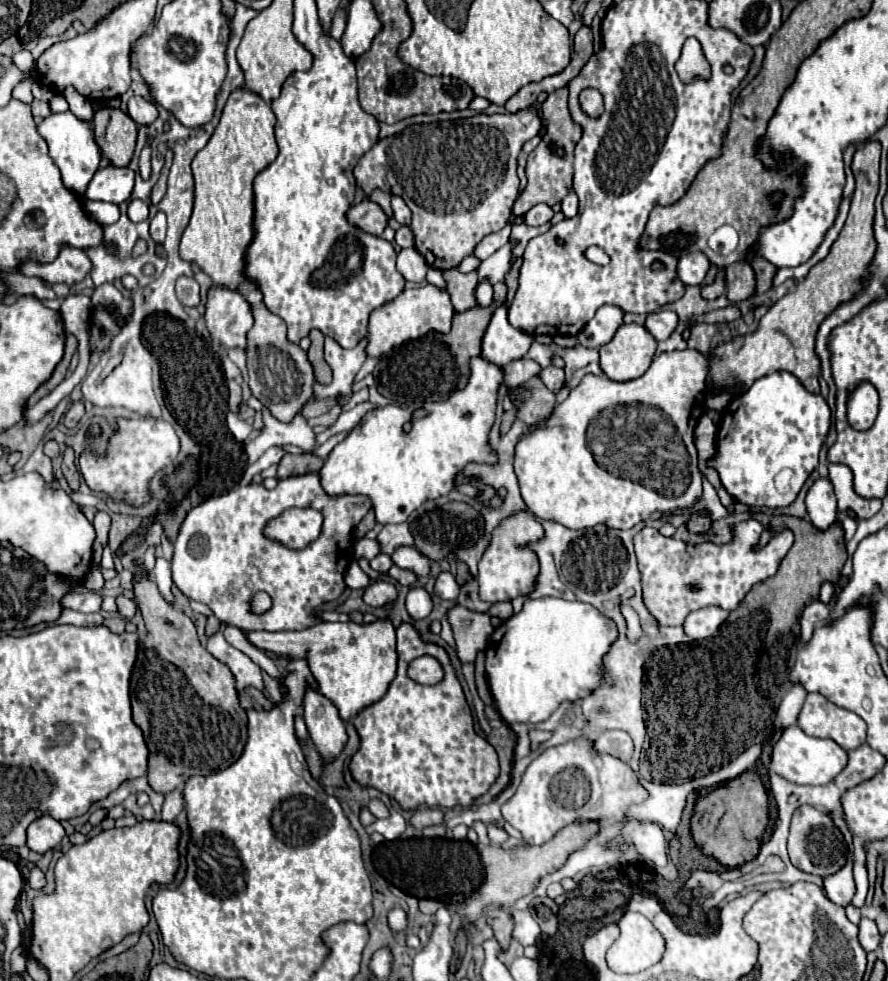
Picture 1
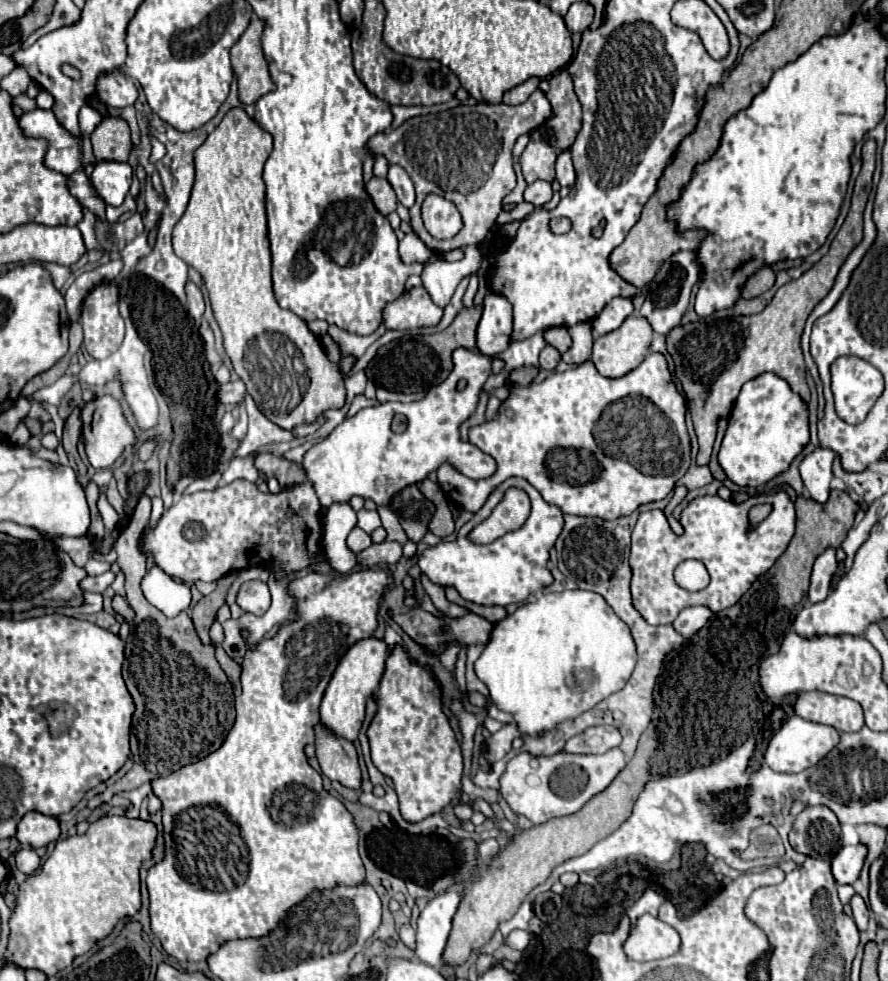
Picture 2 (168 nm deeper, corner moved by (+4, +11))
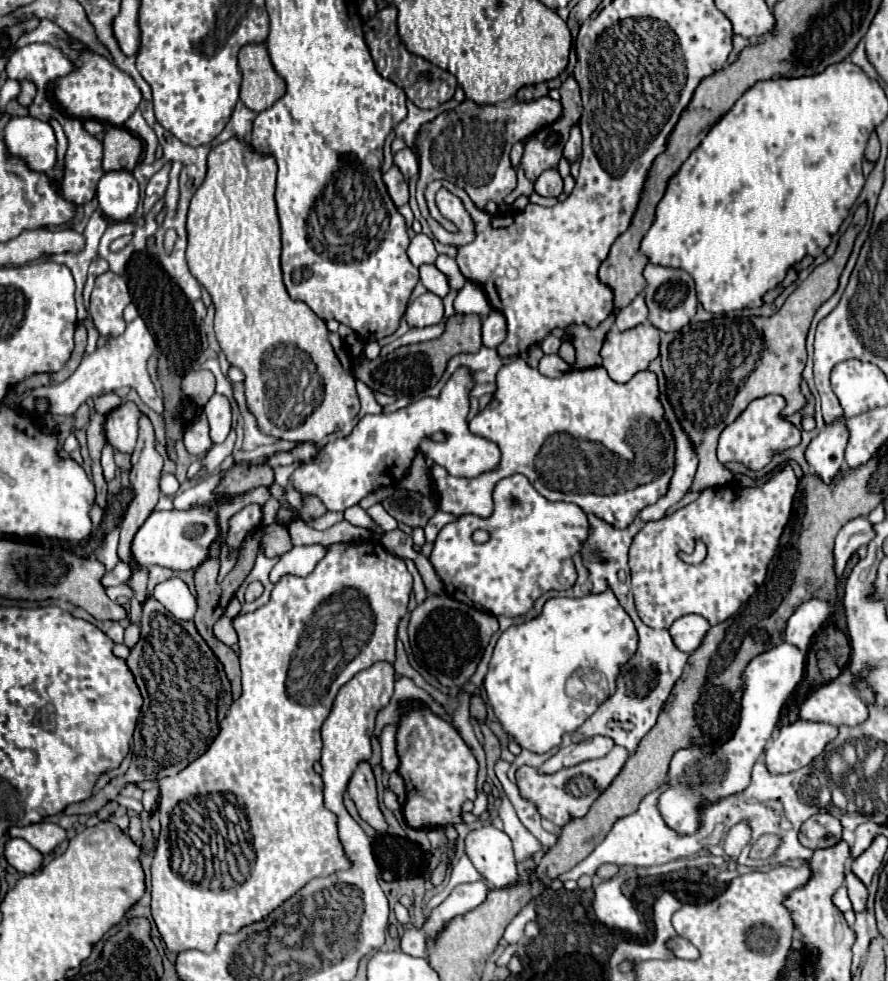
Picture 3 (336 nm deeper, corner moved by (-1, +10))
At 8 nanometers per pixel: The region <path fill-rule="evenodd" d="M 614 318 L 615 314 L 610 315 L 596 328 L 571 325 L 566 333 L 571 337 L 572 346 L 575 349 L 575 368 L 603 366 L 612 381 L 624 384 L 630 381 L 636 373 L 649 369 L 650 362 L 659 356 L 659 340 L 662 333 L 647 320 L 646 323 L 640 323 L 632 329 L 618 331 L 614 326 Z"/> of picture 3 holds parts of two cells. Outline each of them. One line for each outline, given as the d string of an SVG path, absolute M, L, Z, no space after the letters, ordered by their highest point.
M615 314L600 323L596 328L586 325L571 325L566 333L572 339L572 346L575 349L575 368L586 369L602 366L600 351L605 341L606 334L614 326Z
M647 320L626 331L611 327L600 351L602 366L610 379L624 384L636 373L649 369L650 362L659 356L661 334Z

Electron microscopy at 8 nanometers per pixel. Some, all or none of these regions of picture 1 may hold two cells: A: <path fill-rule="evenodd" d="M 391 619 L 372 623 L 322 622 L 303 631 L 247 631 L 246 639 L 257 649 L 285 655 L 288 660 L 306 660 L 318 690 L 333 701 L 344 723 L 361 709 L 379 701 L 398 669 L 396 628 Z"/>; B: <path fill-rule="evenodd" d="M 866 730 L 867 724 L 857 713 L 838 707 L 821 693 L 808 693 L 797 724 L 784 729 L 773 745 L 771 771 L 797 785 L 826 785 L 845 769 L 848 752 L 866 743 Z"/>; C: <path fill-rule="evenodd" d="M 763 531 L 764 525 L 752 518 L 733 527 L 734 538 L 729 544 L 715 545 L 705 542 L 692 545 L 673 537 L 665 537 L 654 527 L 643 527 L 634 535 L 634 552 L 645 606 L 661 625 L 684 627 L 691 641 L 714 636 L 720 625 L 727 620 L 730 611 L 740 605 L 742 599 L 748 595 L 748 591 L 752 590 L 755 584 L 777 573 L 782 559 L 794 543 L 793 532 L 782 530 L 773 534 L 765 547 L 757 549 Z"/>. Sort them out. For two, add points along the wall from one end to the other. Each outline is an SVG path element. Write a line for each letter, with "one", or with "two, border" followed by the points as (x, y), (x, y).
A: one
B: two, border (796, 725), (810, 736), (834, 740), (847, 752)
C: two, border (729, 612), (717, 605), (702, 606), (693, 610), (684, 619), (682, 626)

